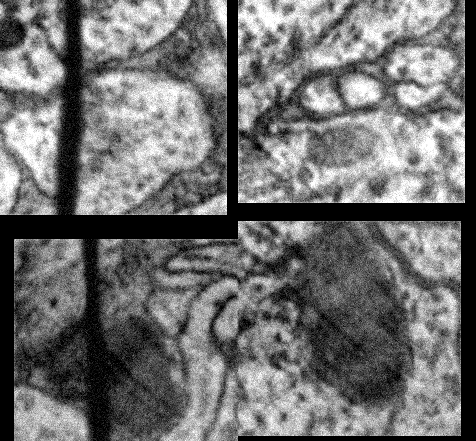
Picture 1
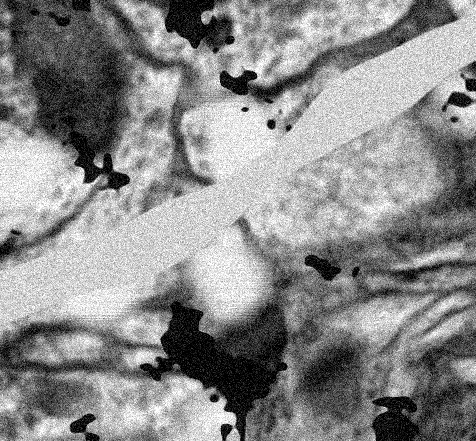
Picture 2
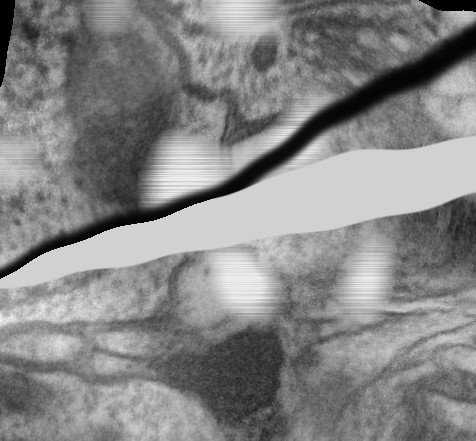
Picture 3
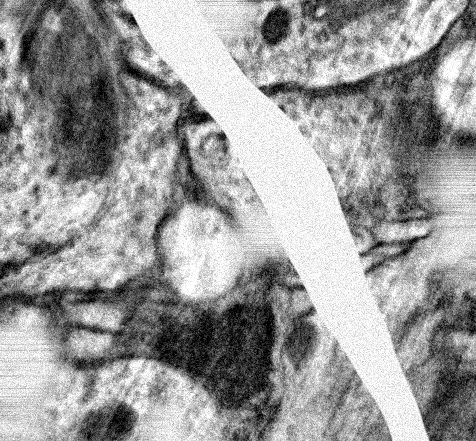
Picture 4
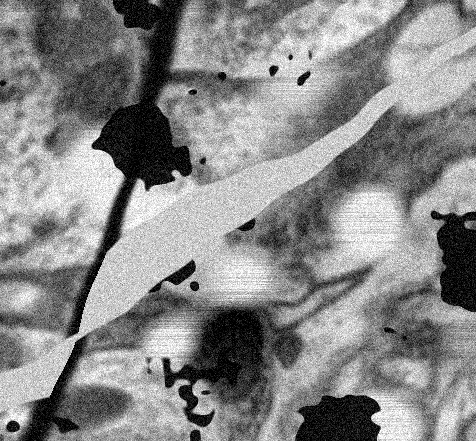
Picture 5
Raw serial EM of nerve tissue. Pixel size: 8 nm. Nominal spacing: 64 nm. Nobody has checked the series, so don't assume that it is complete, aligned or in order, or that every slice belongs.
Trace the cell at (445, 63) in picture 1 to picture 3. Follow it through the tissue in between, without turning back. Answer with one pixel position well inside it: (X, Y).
(125, 342)

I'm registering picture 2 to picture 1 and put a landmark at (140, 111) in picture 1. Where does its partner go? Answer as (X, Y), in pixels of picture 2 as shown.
(385, 143)

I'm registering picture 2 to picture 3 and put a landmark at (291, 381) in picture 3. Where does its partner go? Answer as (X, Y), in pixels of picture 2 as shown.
(291, 361)

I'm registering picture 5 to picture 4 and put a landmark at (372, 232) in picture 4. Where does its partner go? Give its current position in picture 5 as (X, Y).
(313, 271)

